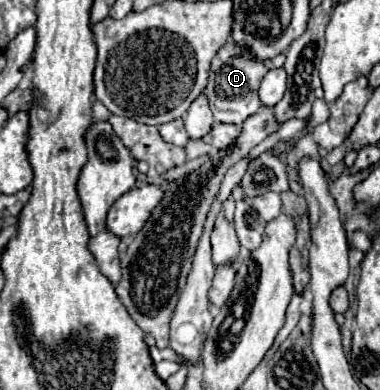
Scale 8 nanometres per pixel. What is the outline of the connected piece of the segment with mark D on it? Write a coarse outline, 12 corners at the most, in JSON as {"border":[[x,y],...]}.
{"border":[[226,42],[208,86],[214,120],[242,124],[258,100],[266,64]]}

